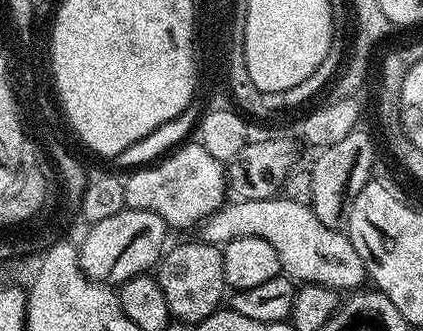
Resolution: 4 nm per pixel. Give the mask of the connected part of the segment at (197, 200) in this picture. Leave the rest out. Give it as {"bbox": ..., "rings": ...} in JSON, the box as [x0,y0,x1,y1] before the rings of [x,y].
{"bbox":[124,142,228,230],"rings":[[[197,142],[183,143],[181,147],[169,153],[165,158],[159,159],[153,166],[133,169],[124,180],[126,207],[154,211],[174,230],[190,228],[193,224],[194,227],[201,225],[207,216],[211,216],[217,208],[222,207],[227,196],[228,172],[223,161],[212,158],[212,154],[208,154],[208,150],[204,150]]]}

